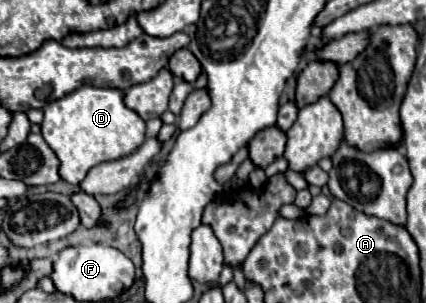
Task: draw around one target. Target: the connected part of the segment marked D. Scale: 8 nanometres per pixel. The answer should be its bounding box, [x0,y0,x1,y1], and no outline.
[41,85,145,185]

